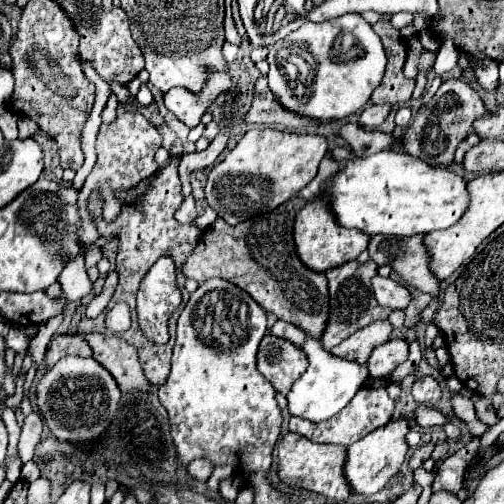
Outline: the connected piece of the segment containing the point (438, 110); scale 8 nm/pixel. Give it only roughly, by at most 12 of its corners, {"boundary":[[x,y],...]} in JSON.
{"boundary":[[443,81],[403,135],[409,155],[451,165],[485,115],[469,81]]}

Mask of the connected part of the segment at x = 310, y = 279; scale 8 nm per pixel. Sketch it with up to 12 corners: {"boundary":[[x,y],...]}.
{"boundary":[[289,201],[237,227],[219,217],[183,265],[223,277],[319,339],[325,273],[293,243]]}

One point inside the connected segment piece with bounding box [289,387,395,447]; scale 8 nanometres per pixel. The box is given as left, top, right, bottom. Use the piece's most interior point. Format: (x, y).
(371, 408)

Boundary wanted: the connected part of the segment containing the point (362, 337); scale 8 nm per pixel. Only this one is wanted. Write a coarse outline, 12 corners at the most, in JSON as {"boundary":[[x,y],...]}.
{"boundary":[[387,319],[369,323],[331,353],[365,363],[377,345],[389,341]]}

